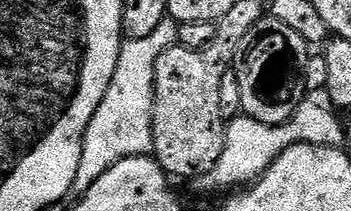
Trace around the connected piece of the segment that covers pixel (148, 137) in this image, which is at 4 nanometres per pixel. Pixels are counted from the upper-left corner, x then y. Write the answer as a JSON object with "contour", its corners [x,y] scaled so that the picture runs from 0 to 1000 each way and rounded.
{"contour":[[[476,76],[462,109],[450,109],[450,128],[439,128],[436,156],[416,185],[356,190],[345,209],[325,374],[313,374],[313,412],[291,488],[279,488],[279,526],[268,526],[268,564],[256,564],[256,602],[245,602],[245,640],[234,678],[234,754],[222,773],[217,834],[217,877],[231,910],[256,905],[256,886],[268,886],[276,848],[353,744],[407,744],[433,725],[433,474],[444,445],[444,284],[462,223],[504,209],[510,166],[513,118],[493,81]]]}

